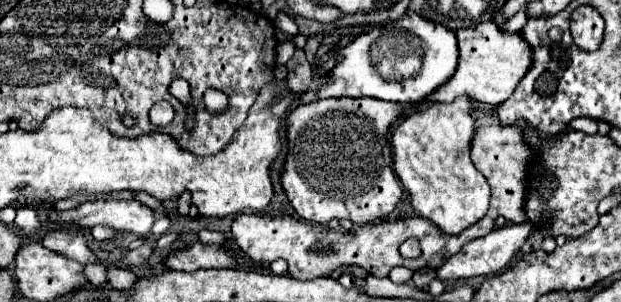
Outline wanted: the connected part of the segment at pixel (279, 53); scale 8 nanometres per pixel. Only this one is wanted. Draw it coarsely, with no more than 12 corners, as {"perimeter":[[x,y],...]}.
{"perimeter":[[284,40],[276,47],[276,65],[285,65],[294,54],[294,44]]}

